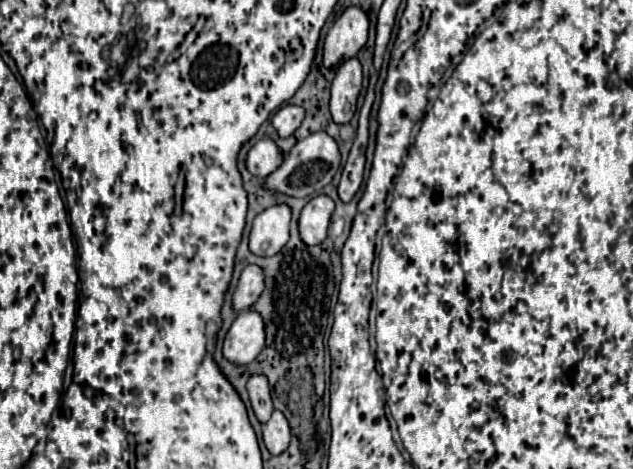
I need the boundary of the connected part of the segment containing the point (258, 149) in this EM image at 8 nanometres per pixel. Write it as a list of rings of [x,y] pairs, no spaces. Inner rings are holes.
[[[261,139],[251,147],[247,155],[247,169],[253,175],[265,179],[267,175],[271,175],[281,167],[283,157],[285,157],[283,151],[277,147],[273,139]]]

